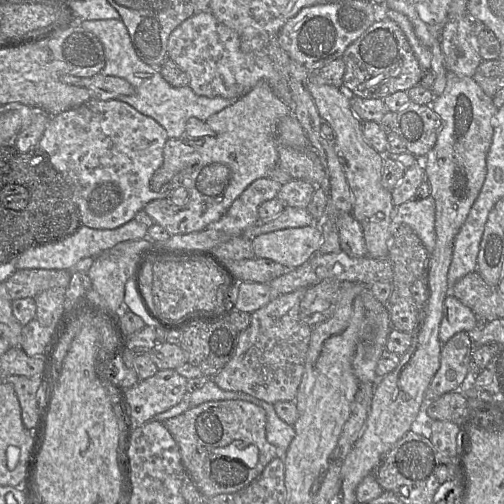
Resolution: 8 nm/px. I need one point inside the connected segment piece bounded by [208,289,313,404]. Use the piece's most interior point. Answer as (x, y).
(268, 364)

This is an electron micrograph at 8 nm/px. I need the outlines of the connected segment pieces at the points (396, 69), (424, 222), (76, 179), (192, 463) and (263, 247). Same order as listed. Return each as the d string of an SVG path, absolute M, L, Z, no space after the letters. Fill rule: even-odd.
M388 17L376 20L345 49L341 58L345 63L343 87L366 99L384 99L397 91L407 91L419 84L423 71L404 32Z
M430 195L424 199L412 199L396 207L394 225L406 224L419 236L431 253L436 244L435 200Z
M90 99L78 107L51 116L38 148L43 150L70 185L81 223L93 229L115 229L143 210L152 200L165 198L170 192L151 189L151 177L163 164L163 149L168 140L166 130L153 118L146 116L118 99Z
M220 400L191 407L186 412L167 419L163 424L179 447L182 465L193 484L202 496L216 496L244 489L274 458L280 456L281 449L266 439L266 422L266 411L254 403L244 400Z
M313 224L261 234L252 240L252 249L255 257L270 259L293 269L317 253L321 243L321 231L317 224Z

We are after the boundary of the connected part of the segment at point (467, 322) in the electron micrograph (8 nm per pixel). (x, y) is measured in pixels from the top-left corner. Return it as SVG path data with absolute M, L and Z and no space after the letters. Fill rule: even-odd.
M448 295L444 301L443 318L439 329L439 339L446 343L455 334L470 332L479 325L475 313L453 295Z

